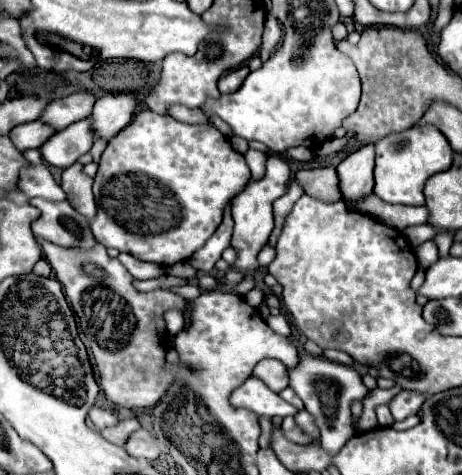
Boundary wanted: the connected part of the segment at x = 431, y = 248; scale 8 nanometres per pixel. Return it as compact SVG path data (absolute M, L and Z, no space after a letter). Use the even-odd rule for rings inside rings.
M424 242L420 244L416 250L414 250L416 258L418 258L418 264L420 268L428 268L430 264L439 260L439 252L437 246L434 246L434 242Z

